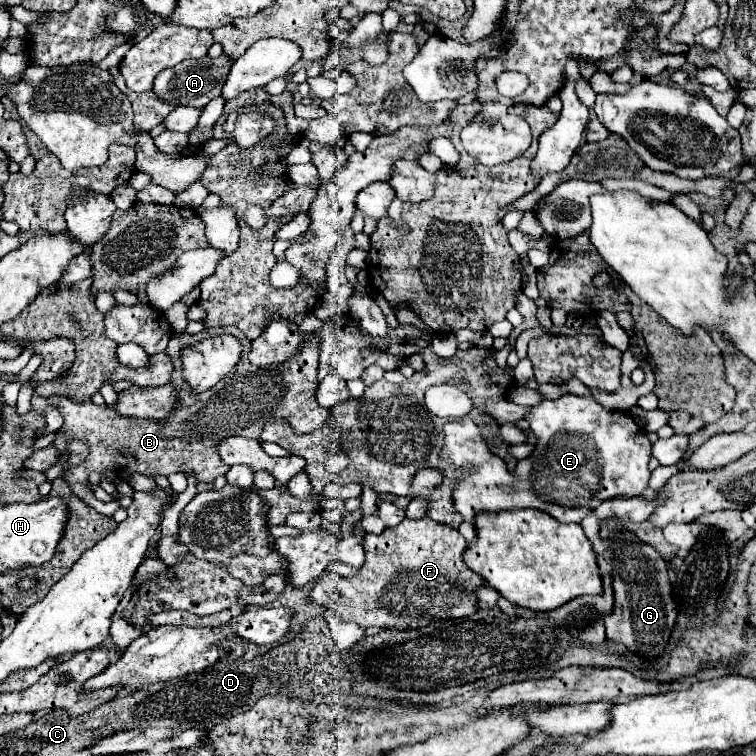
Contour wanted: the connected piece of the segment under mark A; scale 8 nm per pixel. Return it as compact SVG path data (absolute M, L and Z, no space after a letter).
M222 53L220 57L212 59L208 55L204 55L204 59L190 59L190 61L182 61L176 67L162 71L154 83L154 91L160 95L160 99L168 99L170 103L176 105L192 105L192 107L206 107L208 101L212 101L214 97L218 97L222 93L222 87L226 83L226 77L230 73L232 67L232 59Z

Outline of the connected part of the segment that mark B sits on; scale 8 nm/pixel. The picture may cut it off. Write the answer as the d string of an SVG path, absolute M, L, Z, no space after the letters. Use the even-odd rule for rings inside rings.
M213 327L204 330L204 333L188 335L180 333L171 337L165 350L170 355L174 371L171 384L180 389L176 411L172 413L172 419L166 423L152 421L152 419L136 419L136 417L122 417L116 411L110 411L106 407L98 407L92 401L72 401L64 395L54 395L52 399L34 395L32 397L32 409L36 413L44 413L50 403L56 403L64 415L64 427L60 429L60 435L52 443L62 451L63 456L52 469L48 469L44 475L48 479L56 479L62 475L66 465L66 447L70 439L82 439L88 443L88 459L80 463L78 467L72 467L66 471L64 479L74 483L88 483L90 471L108 471L108 479L124 479L124 473L144 473L144 475L164 475L176 471L194 471L198 481L212 483L218 475L224 475L228 471L228 465L222 463L222 459L216 455L216 443L224 439L224 435L242 435L242 437L254 437L258 439L262 427L270 419L286 419L294 431L298 433L312 433L316 429L322 429L326 423L326 417L330 417L330 411L320 407L314 399L314 393L318 389L316 381L316 347L308 347L308 343L302 343L300 359L292 359L292 363L280 363L280 367L254 367L247 359L250 352L251 341L243 335L238 339L243 347L240 363L236 365L236 371L232 375L232 385L226 385L226 377L214 385L212 389L204 393L194 394L182 375L182 364L179 359L181 351L190 345L204 341L212 336L225 334L230 331L236 335L235 327Z

